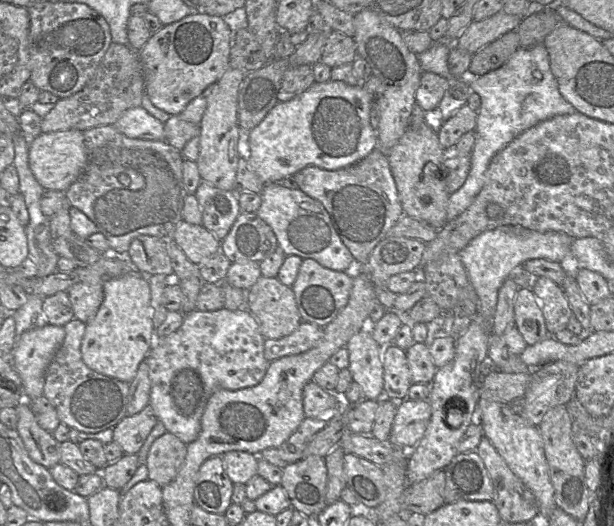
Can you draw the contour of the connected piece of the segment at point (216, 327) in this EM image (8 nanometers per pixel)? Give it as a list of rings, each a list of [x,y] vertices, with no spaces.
[[[248,309],[194,310],[184,314],[182,325],[166,337],[155,338],[155,343],[146,356],[151,382],[148,405],[152,407],[158,422],[162,422],[167,432],[185,444],[193,442],[200,433],[203,412],[214,392],[220,389],[239,390],[262,381],[270,363],[264,355],[264,342],[260,325]]]

